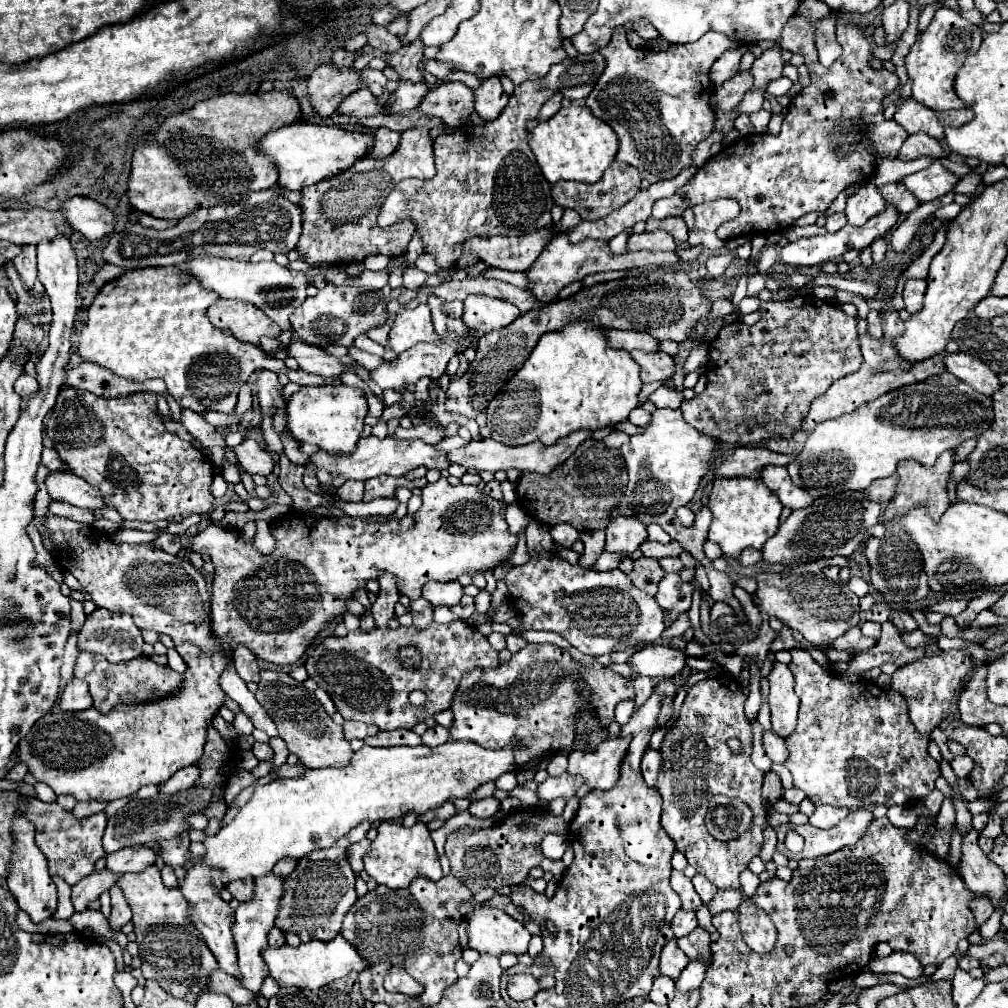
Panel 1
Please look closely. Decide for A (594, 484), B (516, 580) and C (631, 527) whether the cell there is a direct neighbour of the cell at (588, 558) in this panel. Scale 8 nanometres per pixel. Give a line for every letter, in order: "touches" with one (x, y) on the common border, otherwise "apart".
A: touches (592, 529)
B: touches (583, 566)
C: touches (604, 540)

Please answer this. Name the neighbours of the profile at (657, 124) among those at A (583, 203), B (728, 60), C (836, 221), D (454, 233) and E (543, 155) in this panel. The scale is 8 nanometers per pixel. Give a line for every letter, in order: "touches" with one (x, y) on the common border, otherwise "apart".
A: touches (631, 166)
B: touches (716, 60)
C: apart
D: touches (599, 75)
E: touches (609, 126)

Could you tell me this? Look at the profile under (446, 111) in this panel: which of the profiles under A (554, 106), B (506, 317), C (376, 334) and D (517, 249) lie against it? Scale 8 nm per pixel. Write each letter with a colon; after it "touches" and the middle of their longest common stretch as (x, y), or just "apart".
A: apart
B: apart
C: apart
D: apart

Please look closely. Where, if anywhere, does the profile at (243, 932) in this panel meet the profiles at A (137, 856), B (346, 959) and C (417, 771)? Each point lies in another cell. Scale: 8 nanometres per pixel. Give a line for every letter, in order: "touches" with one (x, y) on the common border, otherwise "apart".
A: apart
B: touches (264, 960)
C: touches (234, 944)

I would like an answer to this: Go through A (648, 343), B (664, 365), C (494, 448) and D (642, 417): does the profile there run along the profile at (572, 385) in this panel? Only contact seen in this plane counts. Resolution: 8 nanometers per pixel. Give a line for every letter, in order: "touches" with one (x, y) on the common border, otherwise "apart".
A: touches (612, 346)
B: touches (638, 366)
C: touches (540, 440)
D: touches (631, 411)

